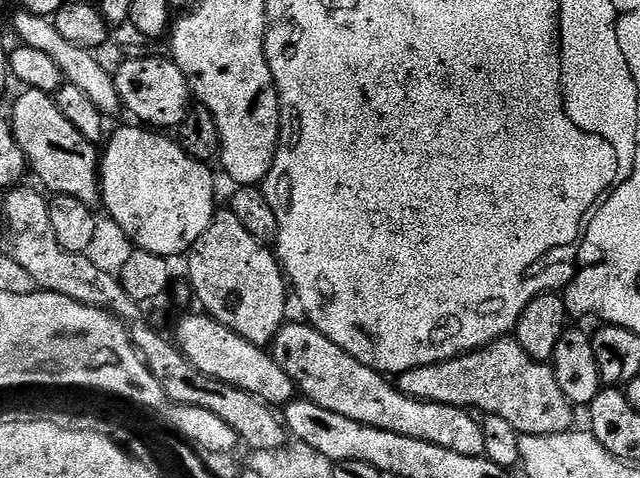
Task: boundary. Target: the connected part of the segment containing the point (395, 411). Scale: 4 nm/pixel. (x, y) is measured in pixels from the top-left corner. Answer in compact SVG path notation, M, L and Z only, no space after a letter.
M300 323L282 324L277 337L273 339L271 351L279 366L287 370L304 399L310 400L315 406L323 406L323 410L331 410L331 414L343 414L343 418L351 418L391 434L419 438L443 450L455 450L455 454L485 456L482 421L472 411L423 402L403 394L392 379L386 378L371 366L363 366L363 362L347 354L347 350L335 346L331 338L324 336L312 324Z

